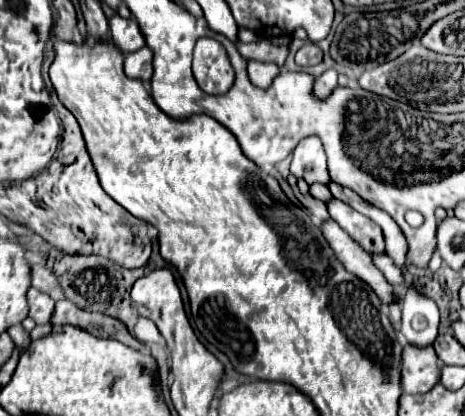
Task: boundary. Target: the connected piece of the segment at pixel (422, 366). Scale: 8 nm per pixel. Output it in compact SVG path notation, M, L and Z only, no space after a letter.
M404 345L402 353L402 389L404 393L428 393L440 381L440 365L434 347L418 349Z

